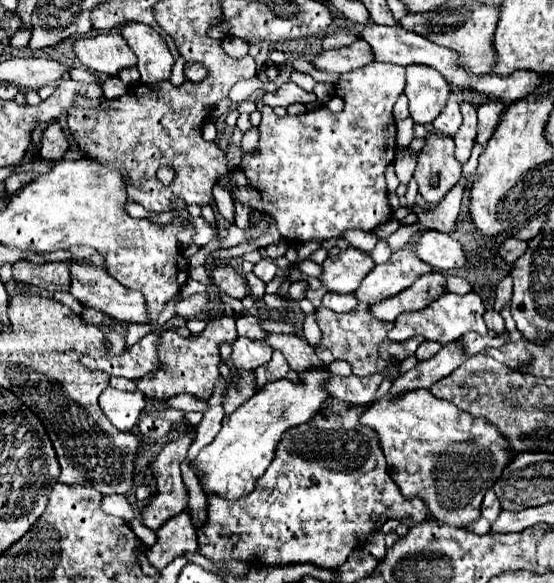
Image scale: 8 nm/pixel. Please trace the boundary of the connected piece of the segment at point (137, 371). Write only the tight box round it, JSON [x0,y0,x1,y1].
[81,331,161,379]

